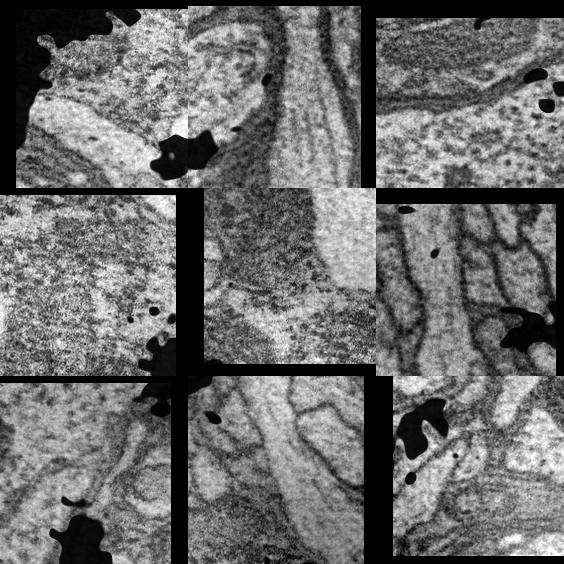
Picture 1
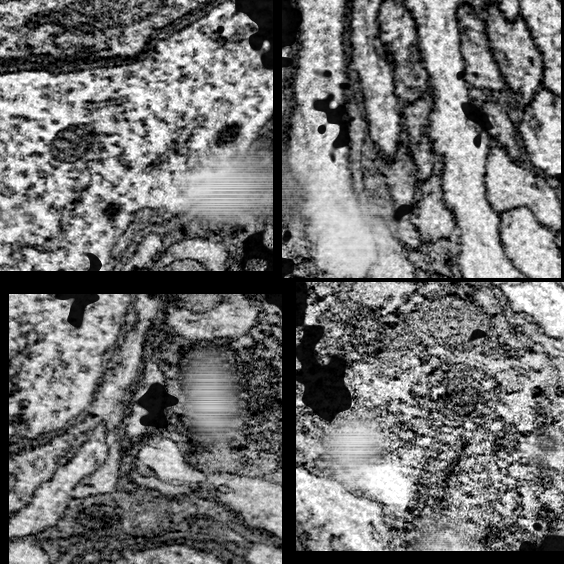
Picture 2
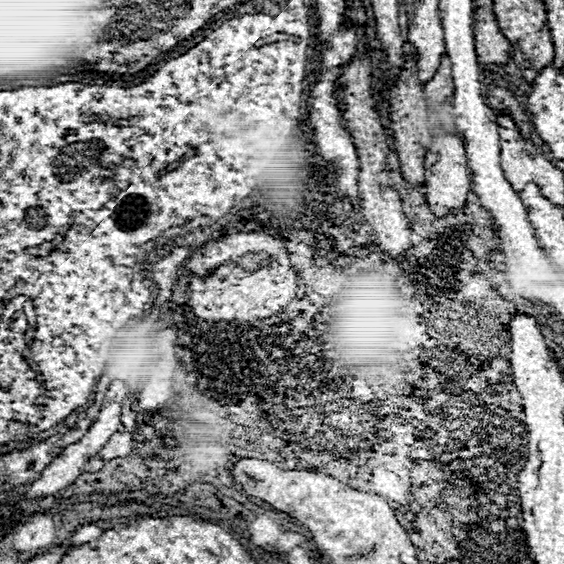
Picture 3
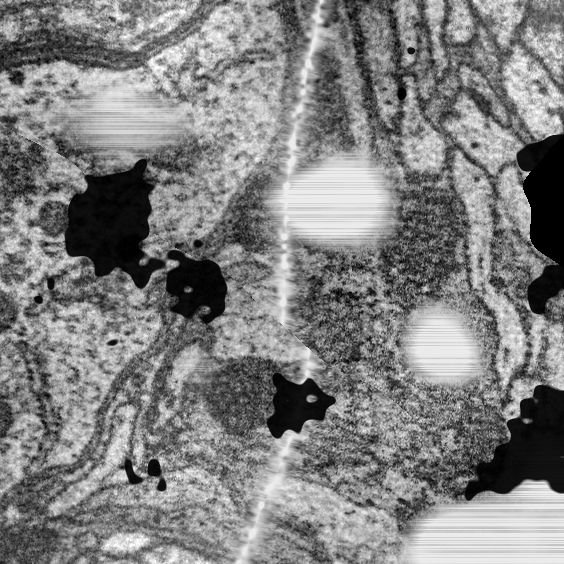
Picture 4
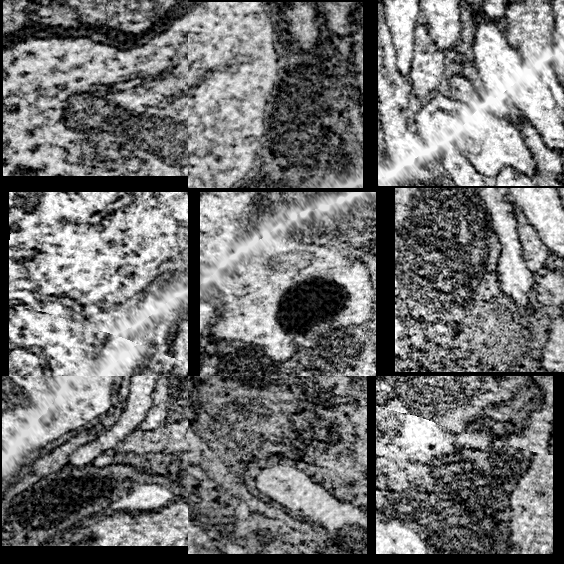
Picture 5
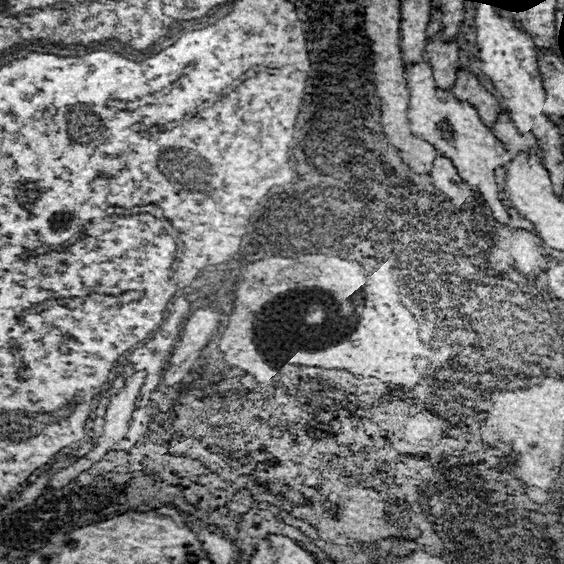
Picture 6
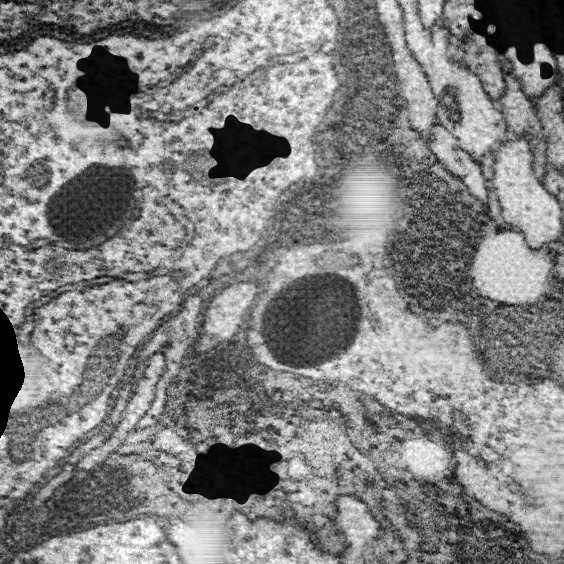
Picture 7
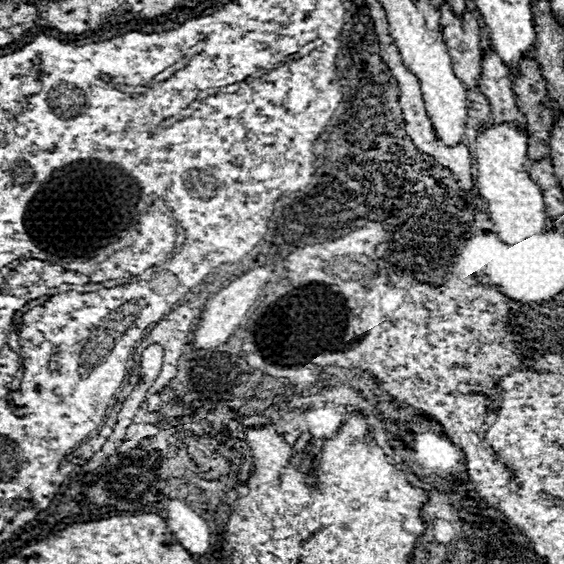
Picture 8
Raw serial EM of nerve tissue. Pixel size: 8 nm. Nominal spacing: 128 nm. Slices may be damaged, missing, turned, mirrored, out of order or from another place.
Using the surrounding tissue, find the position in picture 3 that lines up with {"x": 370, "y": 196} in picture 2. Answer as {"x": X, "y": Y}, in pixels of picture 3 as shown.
{"x": 385, "y": 187}

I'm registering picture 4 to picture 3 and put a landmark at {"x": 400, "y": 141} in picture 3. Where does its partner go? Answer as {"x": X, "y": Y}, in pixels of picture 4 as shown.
{"x": 377, "y": 135}

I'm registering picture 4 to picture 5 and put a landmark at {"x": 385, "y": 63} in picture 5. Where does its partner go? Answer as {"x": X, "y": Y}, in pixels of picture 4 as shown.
{"x": 393, "y": 45}

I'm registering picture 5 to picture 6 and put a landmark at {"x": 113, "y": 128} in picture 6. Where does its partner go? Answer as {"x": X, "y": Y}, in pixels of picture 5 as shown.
{"x": 106, "y": 107}

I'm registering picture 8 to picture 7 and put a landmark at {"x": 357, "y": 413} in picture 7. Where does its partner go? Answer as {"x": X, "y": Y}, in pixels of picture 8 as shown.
{"x": 370, "y": 406}

